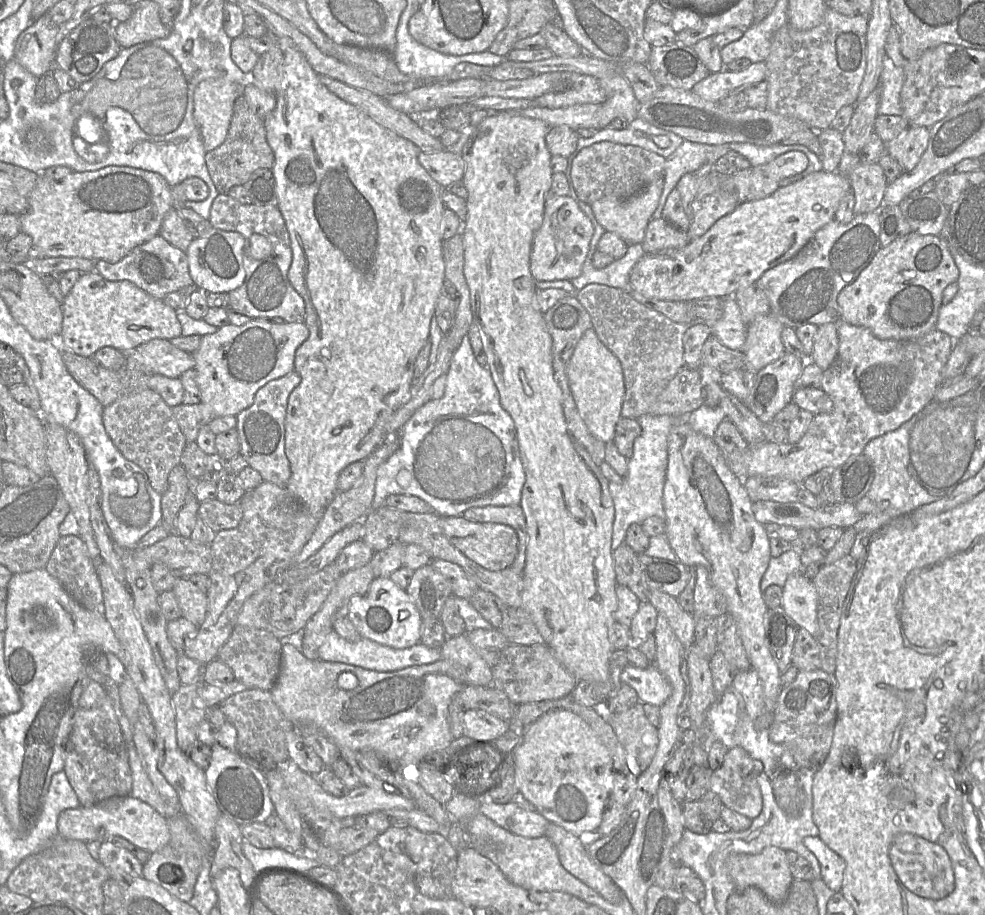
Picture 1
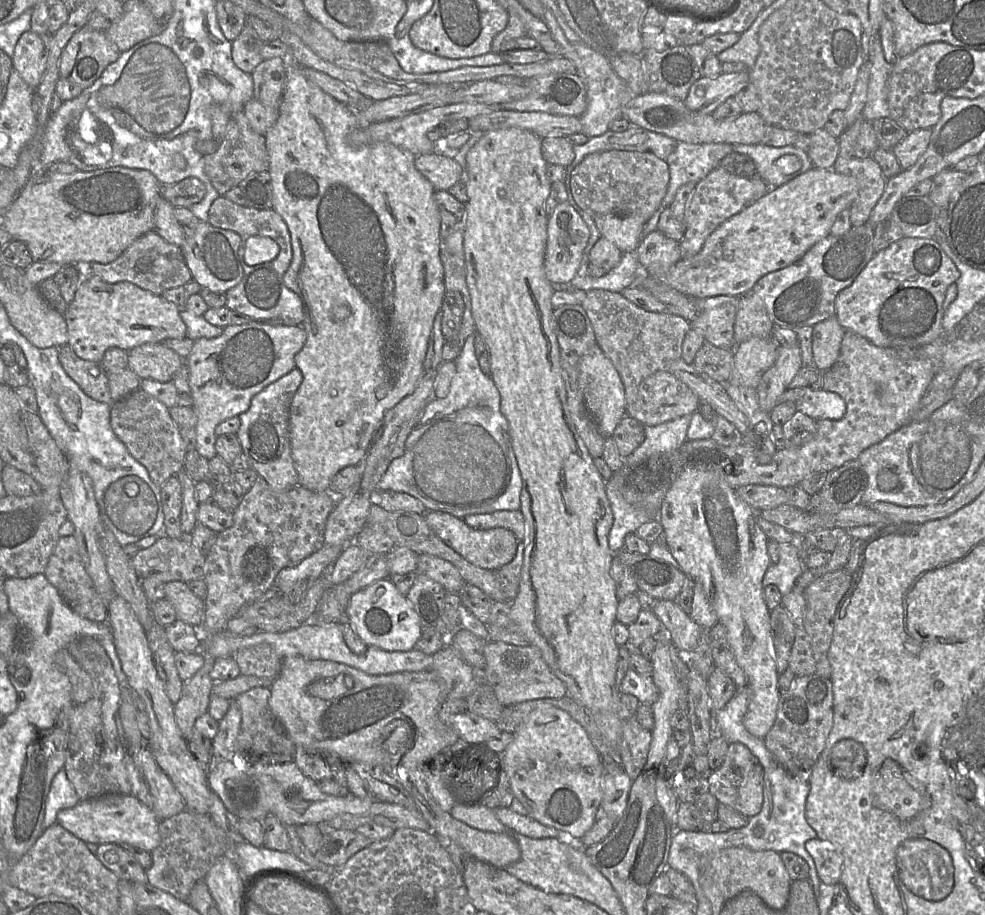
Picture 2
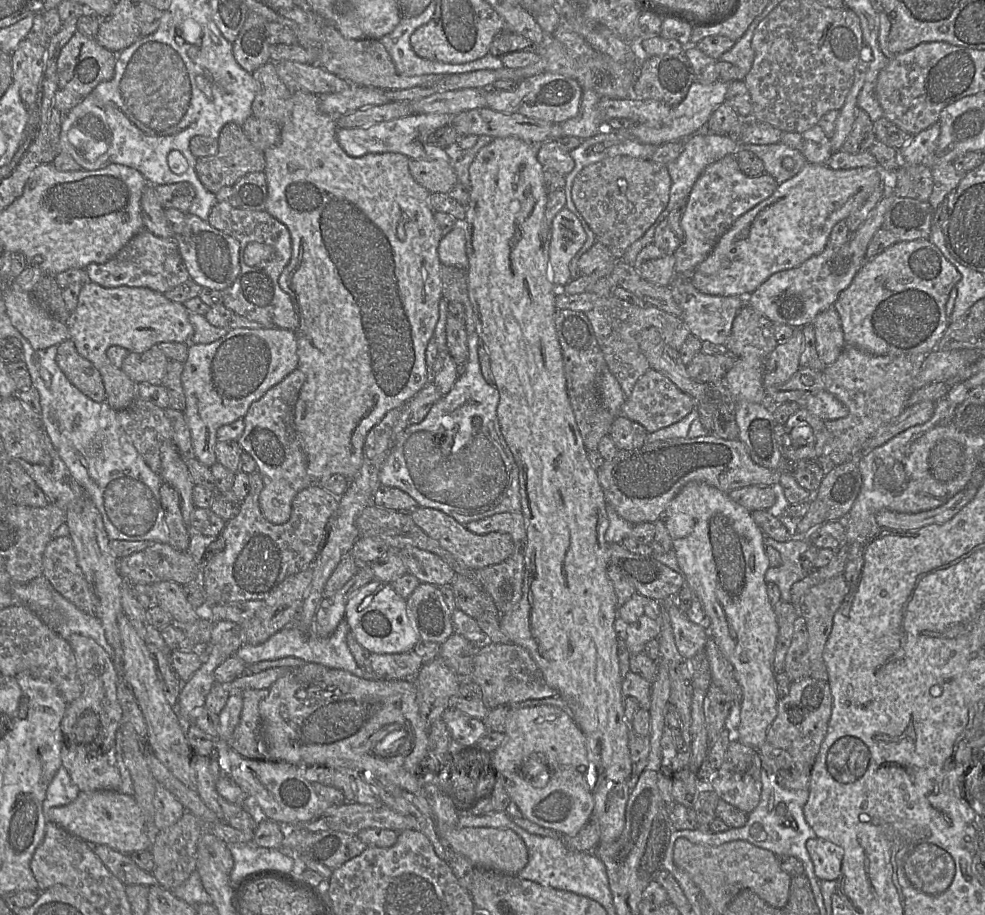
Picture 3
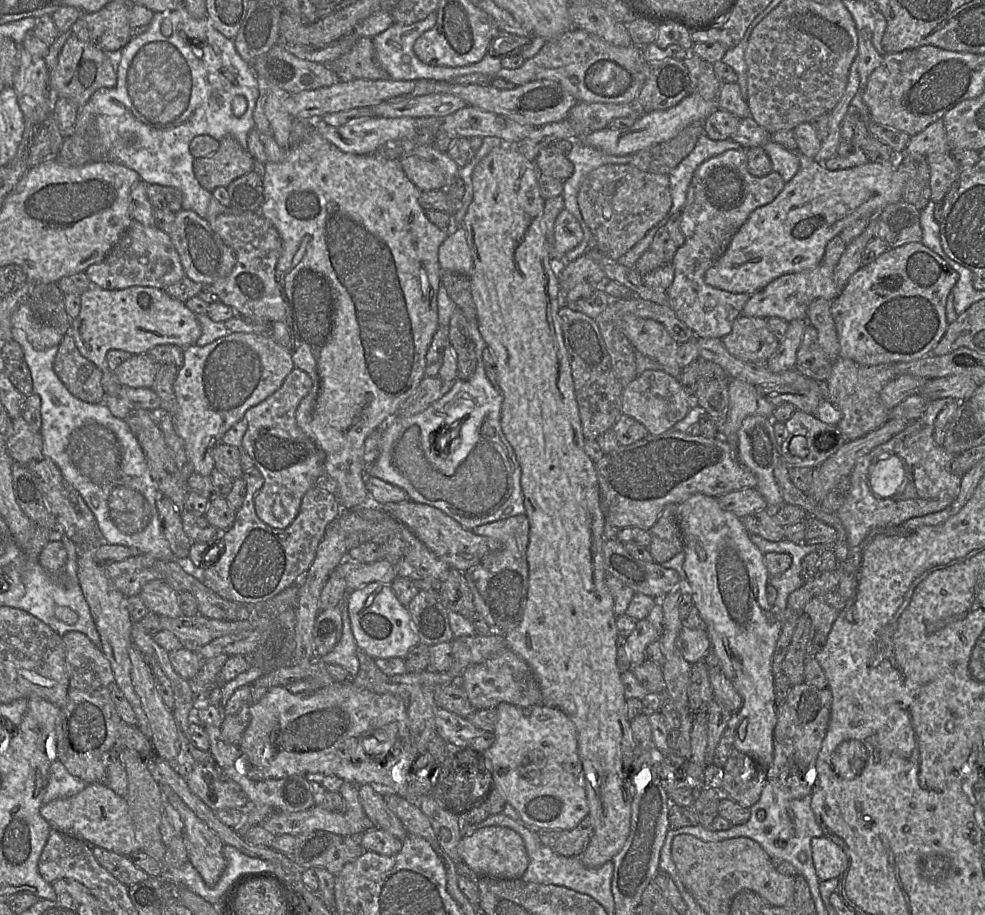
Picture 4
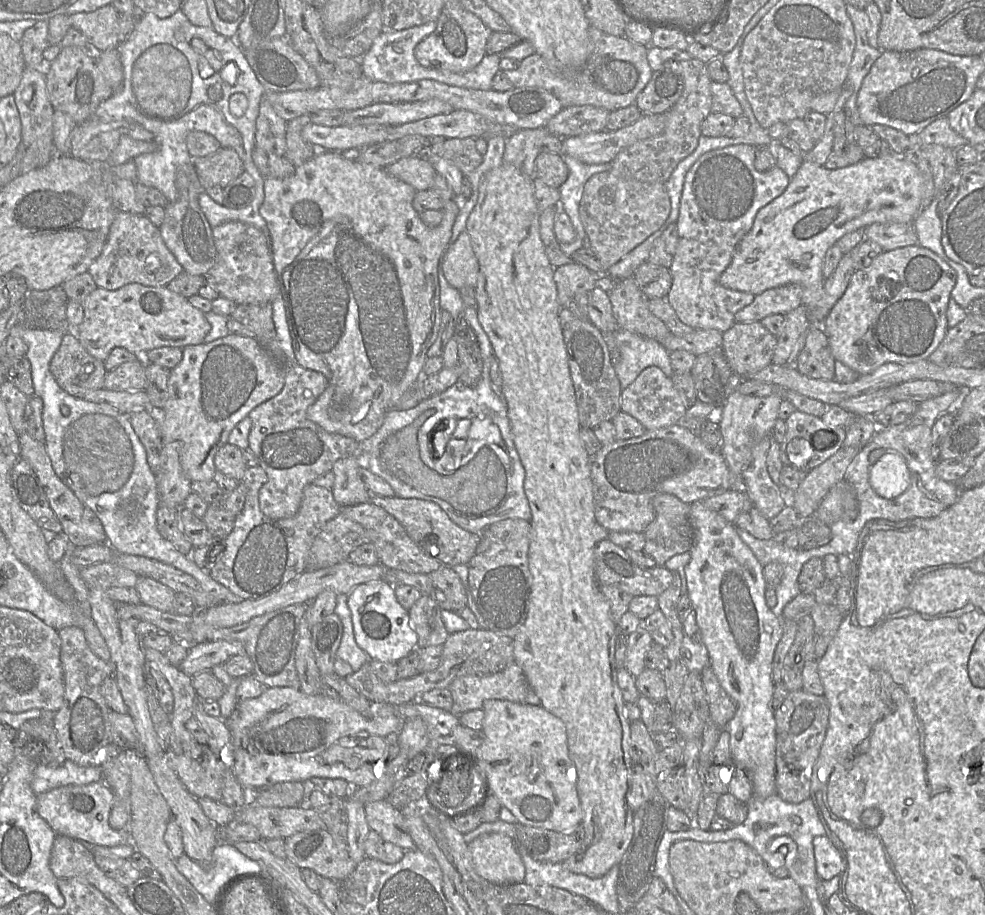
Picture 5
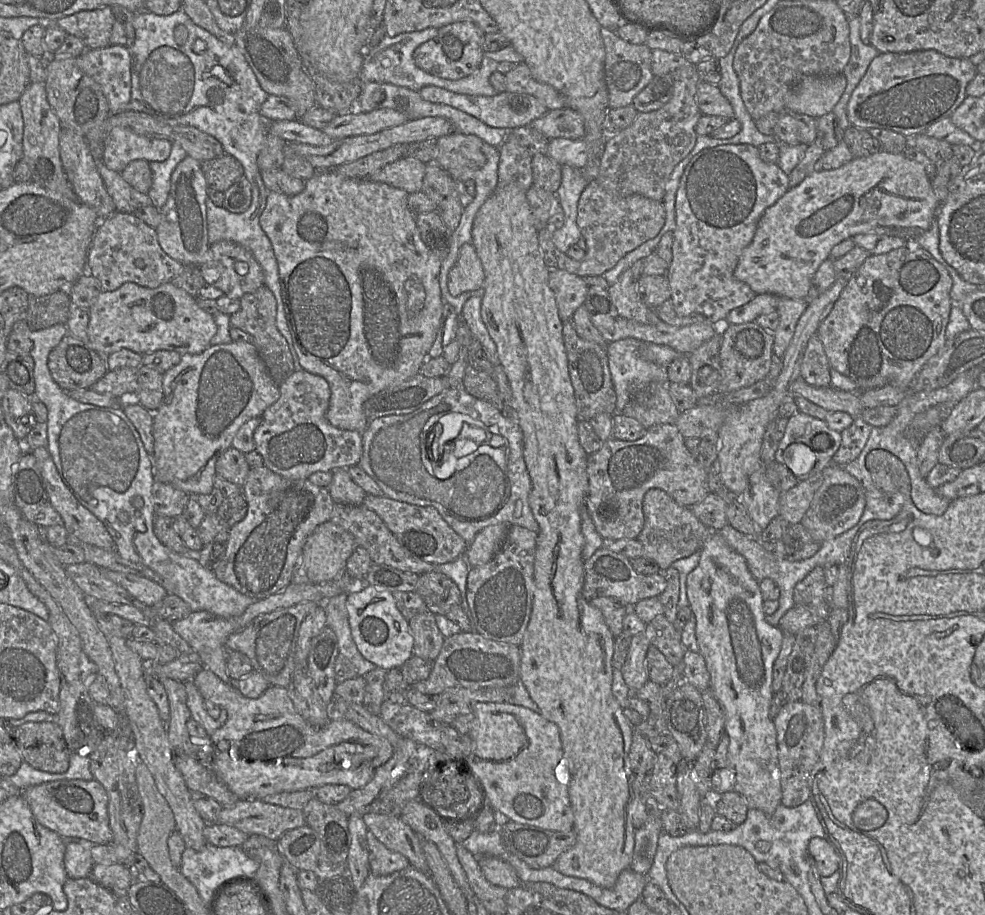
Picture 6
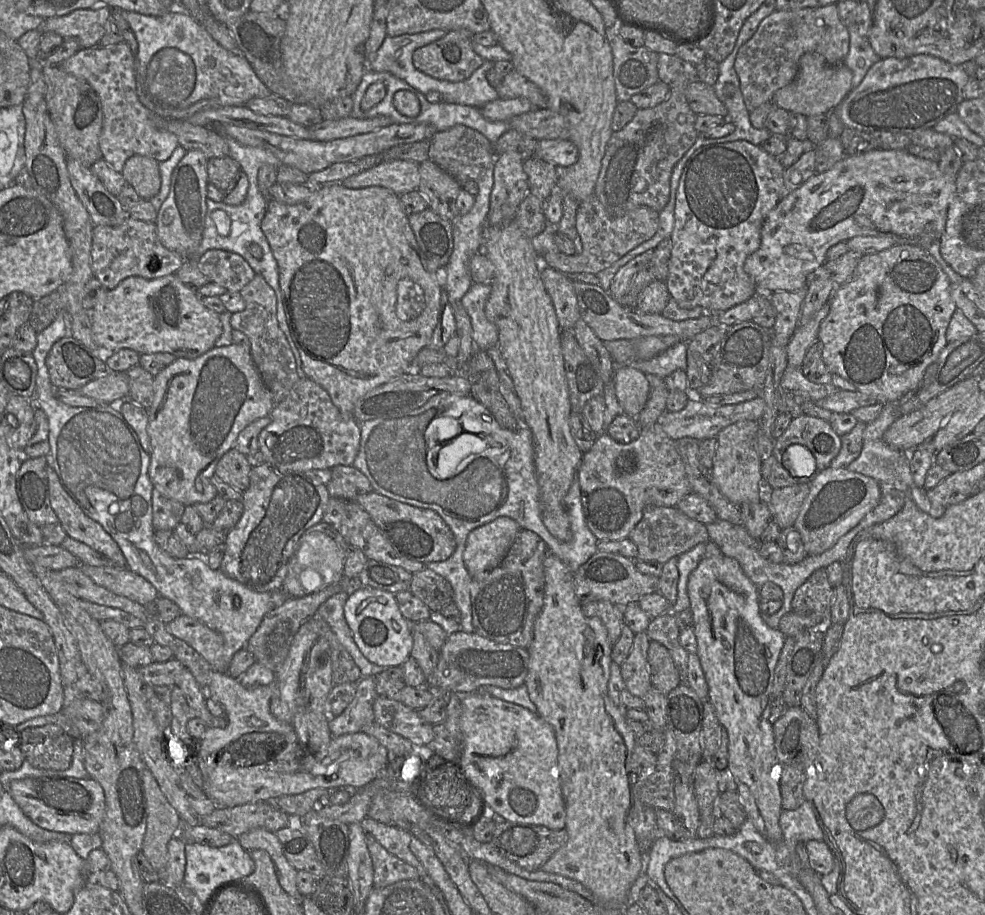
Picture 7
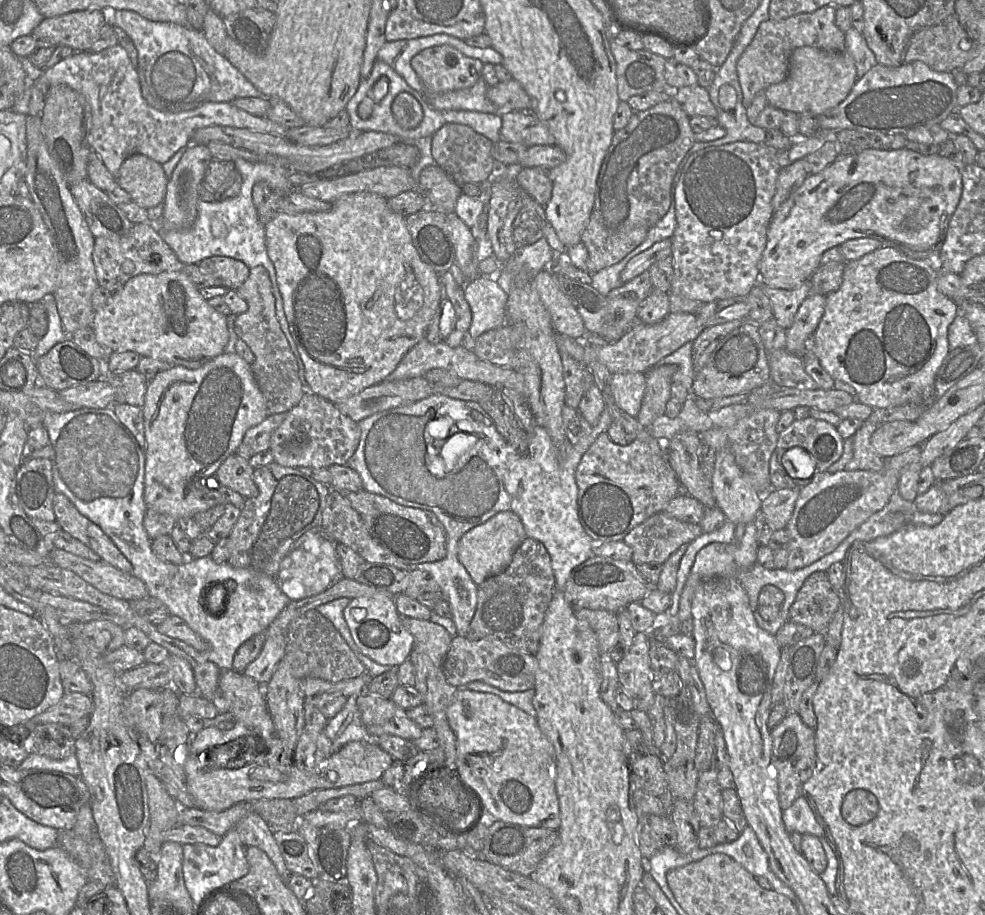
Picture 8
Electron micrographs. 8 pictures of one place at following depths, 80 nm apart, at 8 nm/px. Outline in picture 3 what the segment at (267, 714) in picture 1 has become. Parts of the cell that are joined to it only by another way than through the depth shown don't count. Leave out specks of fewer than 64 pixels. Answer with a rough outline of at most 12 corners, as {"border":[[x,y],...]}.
{"border":[[269,689],[242,693],[228,744],[244,758],[269,760],[259,704]]}

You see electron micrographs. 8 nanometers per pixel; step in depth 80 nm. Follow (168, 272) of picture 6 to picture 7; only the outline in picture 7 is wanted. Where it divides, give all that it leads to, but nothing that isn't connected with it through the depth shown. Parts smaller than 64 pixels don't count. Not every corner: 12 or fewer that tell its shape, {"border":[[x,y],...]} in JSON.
{"border":[[155,223],[95,226],[93,277],[113,290],[129,277],[175,274],[186,260]]}

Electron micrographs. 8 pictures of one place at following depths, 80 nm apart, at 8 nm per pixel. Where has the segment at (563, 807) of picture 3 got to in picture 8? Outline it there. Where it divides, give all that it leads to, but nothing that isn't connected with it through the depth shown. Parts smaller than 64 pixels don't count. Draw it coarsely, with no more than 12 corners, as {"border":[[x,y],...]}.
{"border":[[458,689],[453,773],[488,820],[559,829],[535,717]]}

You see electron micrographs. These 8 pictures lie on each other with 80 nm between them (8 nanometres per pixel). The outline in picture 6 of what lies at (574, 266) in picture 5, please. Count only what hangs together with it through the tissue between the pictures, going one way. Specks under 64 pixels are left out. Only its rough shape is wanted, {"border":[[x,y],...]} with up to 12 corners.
{"border":[[551,269],[548,283],[560,319],[571,320],[585,301],[583,277]]}

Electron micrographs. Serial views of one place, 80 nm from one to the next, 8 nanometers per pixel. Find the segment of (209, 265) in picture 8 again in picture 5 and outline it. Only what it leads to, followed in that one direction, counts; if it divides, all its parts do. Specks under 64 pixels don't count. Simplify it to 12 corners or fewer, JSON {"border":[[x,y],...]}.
{"border":[[229,221],[212,228],[219,297],[272,303],[280,292],[270,234]]}

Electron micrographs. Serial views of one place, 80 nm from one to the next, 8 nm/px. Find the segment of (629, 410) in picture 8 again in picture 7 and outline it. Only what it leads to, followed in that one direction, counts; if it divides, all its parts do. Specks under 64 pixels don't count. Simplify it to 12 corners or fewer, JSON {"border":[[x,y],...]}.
{"border":[[617,366],[613,381],[623,412],[637,418],[649,396],[646,374]]}

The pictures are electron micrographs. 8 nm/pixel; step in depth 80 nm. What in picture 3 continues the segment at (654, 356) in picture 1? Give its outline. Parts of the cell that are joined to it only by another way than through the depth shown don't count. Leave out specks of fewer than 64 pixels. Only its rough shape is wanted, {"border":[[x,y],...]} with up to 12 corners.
{"border":[[599,297],[586,315],[626,398],[650,369],[637,342],[655,327],[678,351],[691,334],[652,305]]}

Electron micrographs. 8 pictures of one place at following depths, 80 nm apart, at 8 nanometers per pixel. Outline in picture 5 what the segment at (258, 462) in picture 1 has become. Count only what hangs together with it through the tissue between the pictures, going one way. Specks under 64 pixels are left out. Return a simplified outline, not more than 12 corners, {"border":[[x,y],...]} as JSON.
{"border":[[296,364],[248,415],[267,474],[259,506],[294,516],[308,485],[361,443],[307,418],[327,385]]}

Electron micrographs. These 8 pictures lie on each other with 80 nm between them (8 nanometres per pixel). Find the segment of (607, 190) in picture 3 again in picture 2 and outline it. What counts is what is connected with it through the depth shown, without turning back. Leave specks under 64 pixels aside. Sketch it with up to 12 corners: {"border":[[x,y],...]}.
{"border":[[604,150],[571,173],[577,205],[650,219],[666,195],[666,160]]}

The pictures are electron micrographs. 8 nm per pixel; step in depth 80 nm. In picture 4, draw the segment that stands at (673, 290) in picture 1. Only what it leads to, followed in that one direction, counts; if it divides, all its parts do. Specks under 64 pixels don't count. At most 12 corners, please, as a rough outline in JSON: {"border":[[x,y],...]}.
{"border":[[892,164],[797,173],[755,209],[706,284],[752,295],[814,269],[902,198]]}

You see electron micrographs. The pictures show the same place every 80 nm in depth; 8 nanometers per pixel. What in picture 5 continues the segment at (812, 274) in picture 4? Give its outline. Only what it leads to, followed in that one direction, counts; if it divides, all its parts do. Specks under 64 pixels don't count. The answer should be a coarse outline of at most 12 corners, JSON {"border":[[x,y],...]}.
{"border":[[798,284],[768,289],[735,314],[760,322],[802,305]]}

